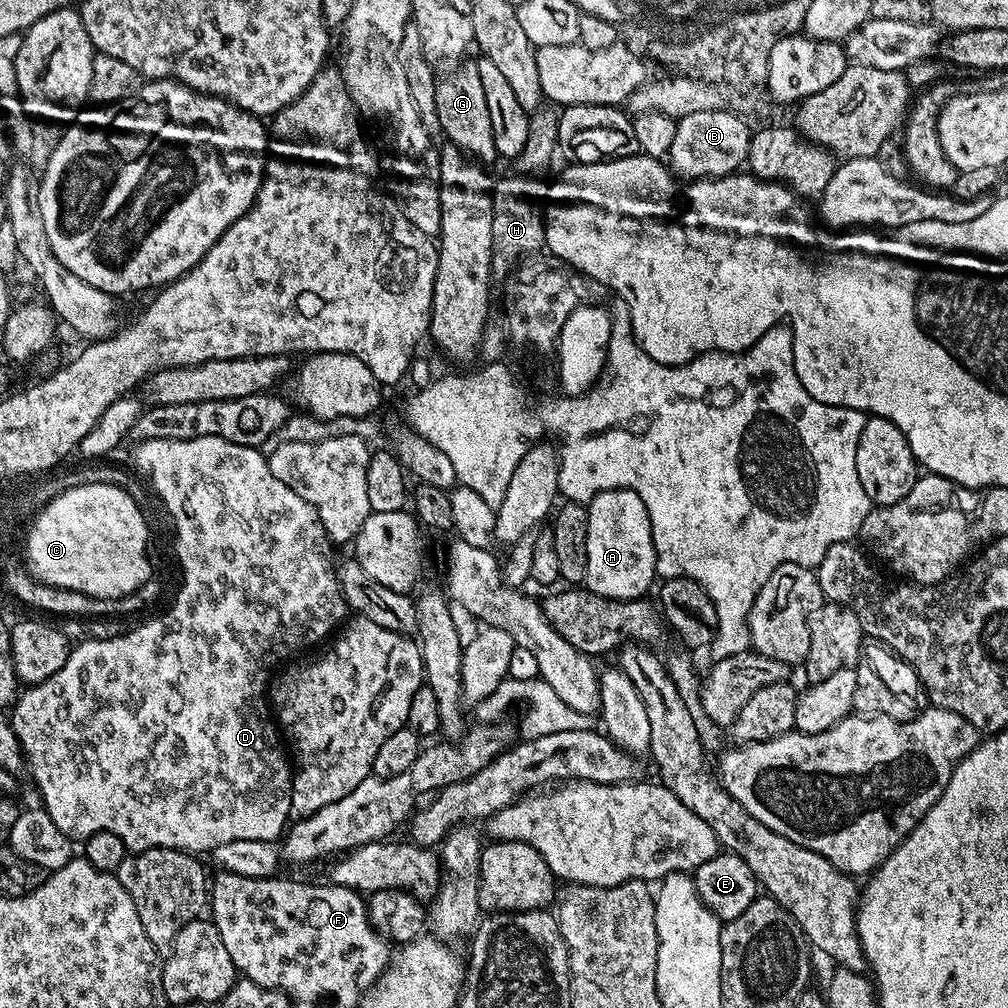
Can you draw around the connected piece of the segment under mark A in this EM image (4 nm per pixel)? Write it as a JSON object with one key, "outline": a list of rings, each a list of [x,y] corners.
{"outline":[[[615,488],[600,492],[589,500],[588,533],[586,534],[586,574],[583,587],[607,600],[638,600],[649,595],[648,591],[657,583],[656,551],[654,534],[650,526],[650,514],[646,514],[646,502],[629,488]]]}

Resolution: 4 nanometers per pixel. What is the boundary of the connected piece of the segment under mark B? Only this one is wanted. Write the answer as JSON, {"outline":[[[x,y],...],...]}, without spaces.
{"outline":[[[701,110],[699,114],[686,114],[677,120],[674,143],[666,157],[671,171],[687,182],[739,173],[748,159],[753,133],[744,120],[747,119],[743,115],[722,110]]]}

